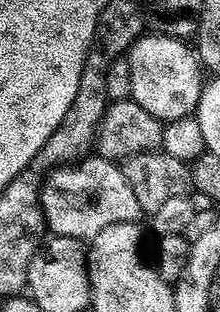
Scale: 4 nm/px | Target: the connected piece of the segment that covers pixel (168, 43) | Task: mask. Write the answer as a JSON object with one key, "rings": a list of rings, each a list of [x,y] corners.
{"rings":[[[148,33],[141,34],[140,38],[136,40],[135,43],[132,44],[131,47],[127,48],[126,55],[128,55],[128,87],[130,90],[130,98],[137,103],[138,105],[142,105],[142,109],[146,109],[146,113],[150,113],[155,117],[155,119],[161,120],[161,121],[171,121],[174,119],[183,119],[185,116],[189,114],[195,108],[196,101],[198,98],[197,92],[194,90],[192,91],[192,82],[196,79],[196,67],[197,64],[194,62],[192,64],[192,59],[190,56],[188,56],[188,51],[183,42],[181,40],[167,34],[167,33],[159,33],[160,35],[148,35]]]}

